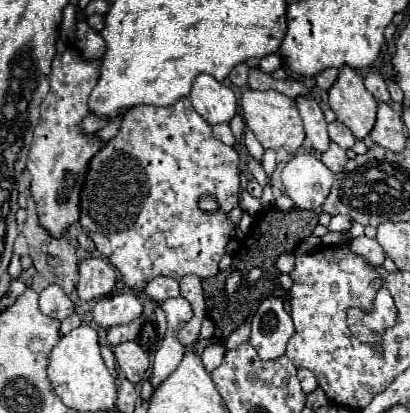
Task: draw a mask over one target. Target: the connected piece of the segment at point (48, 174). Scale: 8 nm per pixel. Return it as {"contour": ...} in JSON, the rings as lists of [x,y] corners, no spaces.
{"contour":[[[67,48],[53,58],[51,90],[41,104],[41,118],[27,156],[27,170],[31,172],[31,194],[37,204],[39,222],[51,234],[63,234],[79,220],[79,190],[87,172],[87,162],[99,152],[101,142],[93,134],[83,134],[79,122],[89,114],[87,100],[99,80],[101,62],[87,62],[75,48]]]}

